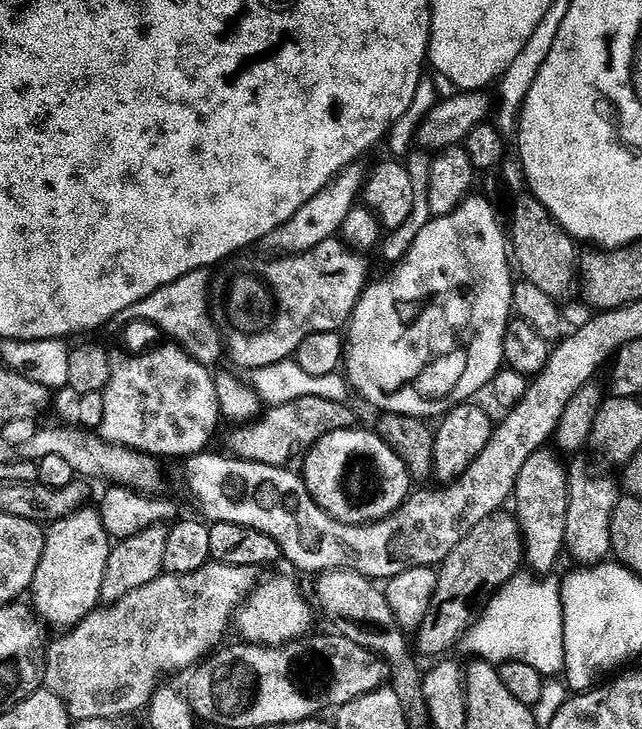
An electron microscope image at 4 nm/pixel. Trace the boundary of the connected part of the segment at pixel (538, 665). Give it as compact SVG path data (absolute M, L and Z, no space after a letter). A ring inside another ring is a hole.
M524 570L517 572L495 592L456 648L468 658L482 659L497 666L504 662L525 662L541 677L559 677L567 669L563 579L556 574L540 579ZM544 656L552 656L552 660L560 660L560 664L552 664L552 668L548 668L548 664L544 664Z

